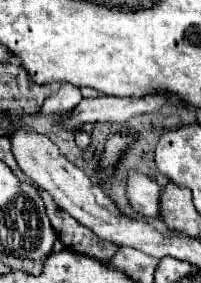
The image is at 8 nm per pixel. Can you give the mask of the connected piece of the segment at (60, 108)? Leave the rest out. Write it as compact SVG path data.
M64 82L64 84L60 86L60 90L58 90L56 94L52 94L52 96L44 102L44 106L41 107L37 115L50 117L61 116L73 110L74 106L76 106L80 100L82 100L80 88L74 86L74 84Z

